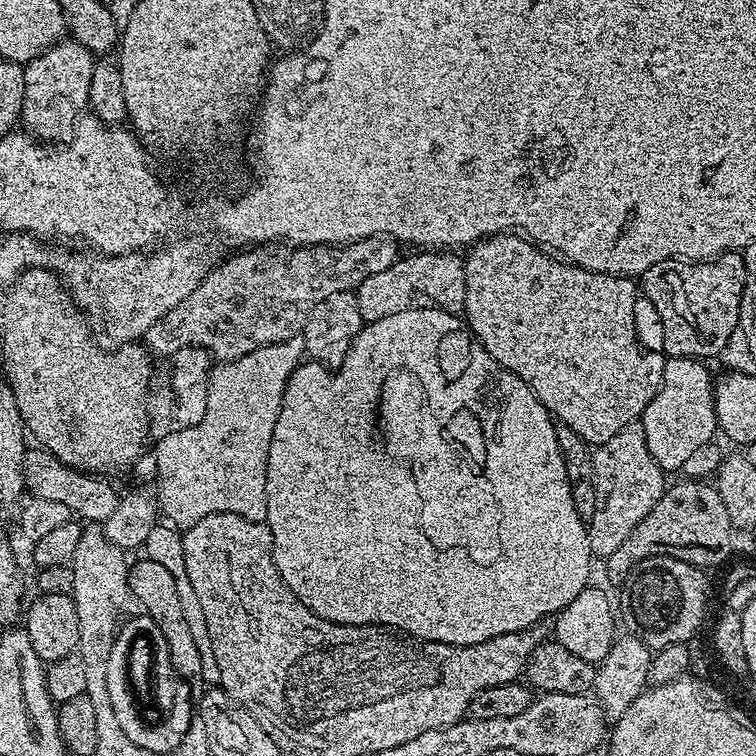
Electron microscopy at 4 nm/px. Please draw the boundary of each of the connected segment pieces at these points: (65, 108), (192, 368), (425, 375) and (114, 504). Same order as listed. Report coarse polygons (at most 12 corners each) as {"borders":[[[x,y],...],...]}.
{"borders":[[[64,38],[24,65],[22,124],[58,135],[88,108],[90,49]],[[205,348],[167,357],[149,385],[154,440],[202,422],[214,361]],[[459,315],[286,382],[266,523],[335,624],[477,644],[594,563]],[[47,450],[24,458],[32,496],[103,525],[122,499],[104,481]]]}

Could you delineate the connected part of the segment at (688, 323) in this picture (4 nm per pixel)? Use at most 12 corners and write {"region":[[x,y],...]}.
{"region":[[743,251],[642,277],[668,356],[719,357],[740,326]]}

